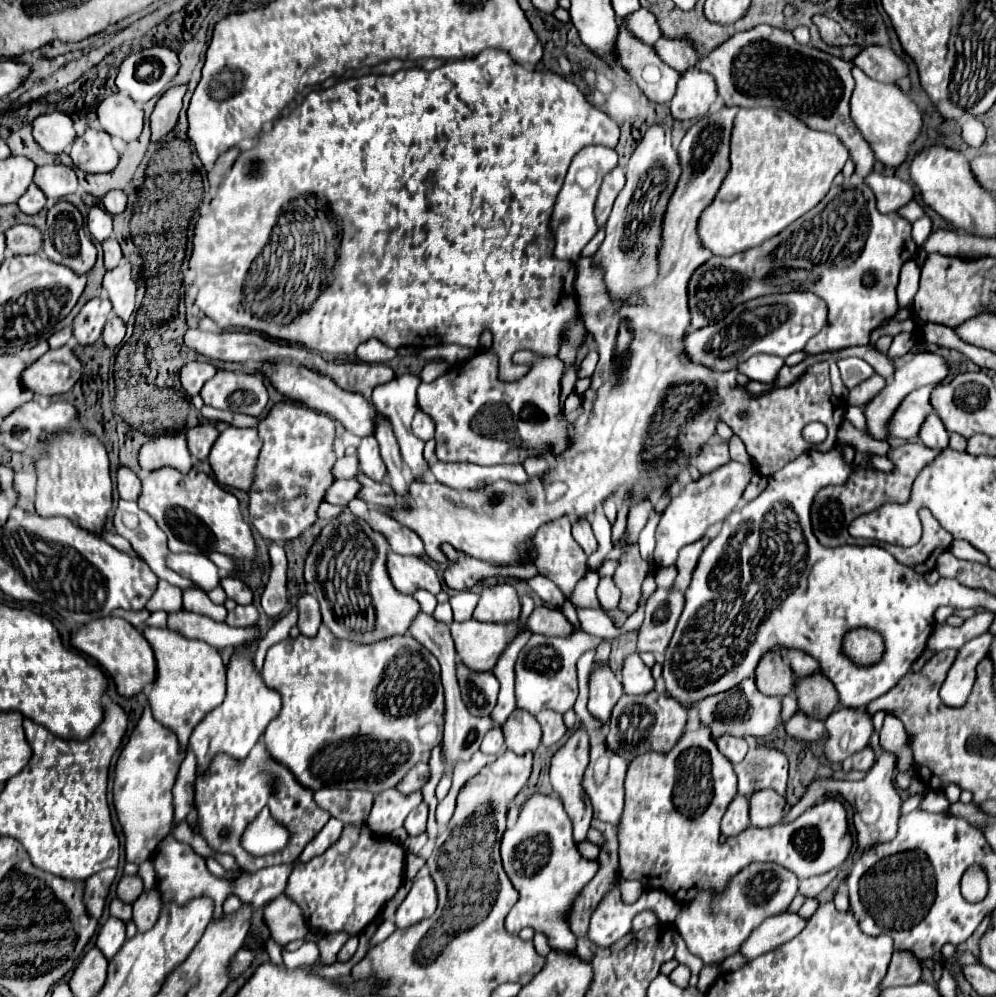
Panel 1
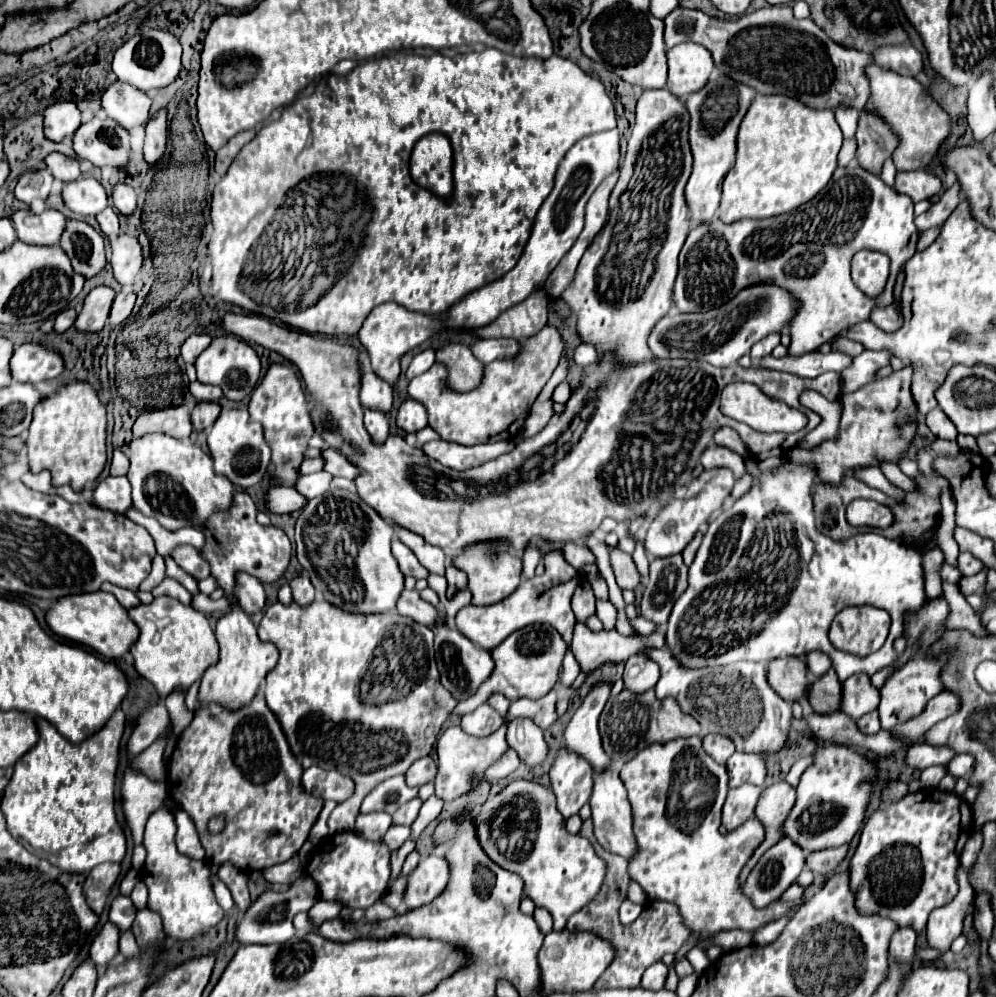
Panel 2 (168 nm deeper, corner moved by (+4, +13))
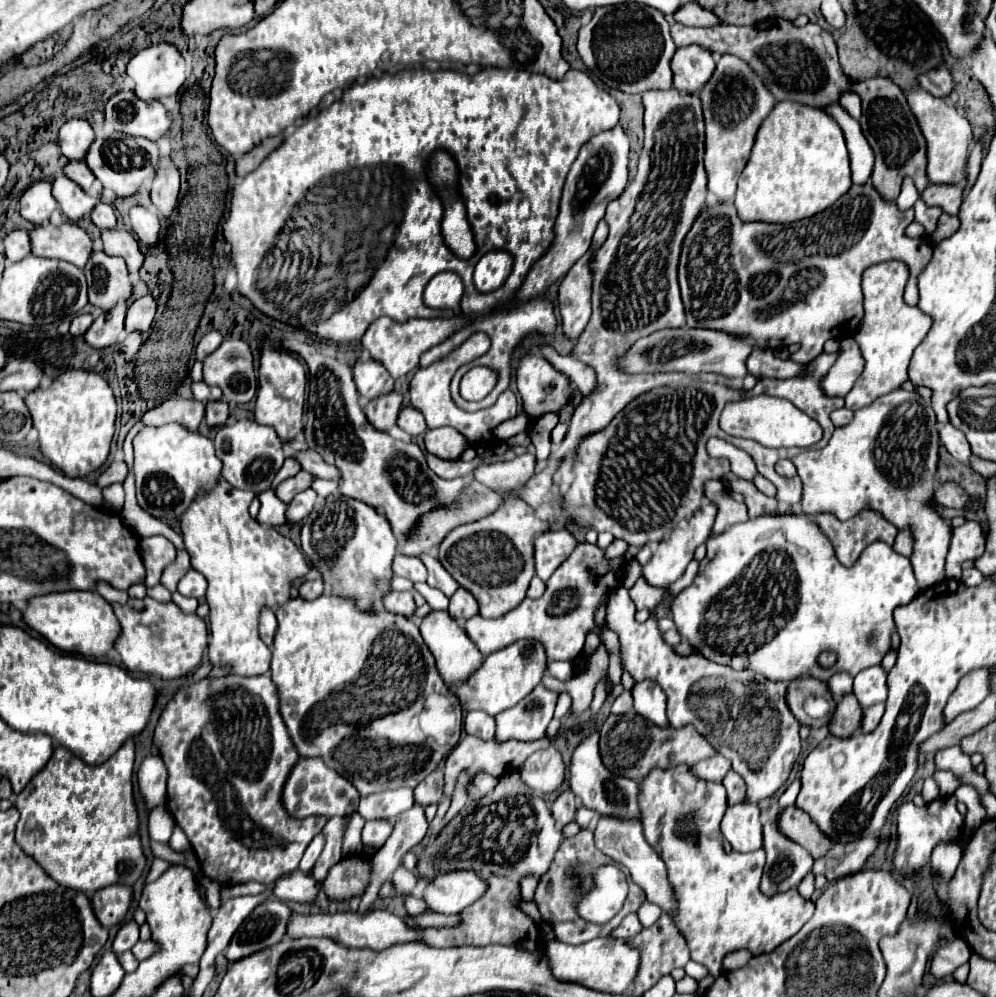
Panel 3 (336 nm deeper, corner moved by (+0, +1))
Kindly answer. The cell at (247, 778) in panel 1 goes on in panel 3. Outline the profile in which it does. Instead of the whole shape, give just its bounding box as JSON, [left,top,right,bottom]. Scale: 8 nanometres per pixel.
[155,676,327,886]

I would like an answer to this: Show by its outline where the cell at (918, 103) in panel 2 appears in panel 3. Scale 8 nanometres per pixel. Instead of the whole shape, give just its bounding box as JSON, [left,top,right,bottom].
[905,86,973,184]

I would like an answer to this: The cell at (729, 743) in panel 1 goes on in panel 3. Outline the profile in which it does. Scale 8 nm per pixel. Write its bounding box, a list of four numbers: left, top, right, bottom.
[691,754,731,782]

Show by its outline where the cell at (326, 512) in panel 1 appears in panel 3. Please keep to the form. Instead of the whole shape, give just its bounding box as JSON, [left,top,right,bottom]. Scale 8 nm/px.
[257,490,287,526]

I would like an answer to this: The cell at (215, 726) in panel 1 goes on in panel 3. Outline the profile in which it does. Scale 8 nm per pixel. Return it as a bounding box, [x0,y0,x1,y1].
[181,478,311,676]

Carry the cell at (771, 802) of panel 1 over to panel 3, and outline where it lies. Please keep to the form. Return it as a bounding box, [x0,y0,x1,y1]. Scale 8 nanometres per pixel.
[777,804,833,858]

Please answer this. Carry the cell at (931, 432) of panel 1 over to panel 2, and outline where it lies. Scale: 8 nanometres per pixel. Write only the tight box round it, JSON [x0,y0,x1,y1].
[927,408,959,440]

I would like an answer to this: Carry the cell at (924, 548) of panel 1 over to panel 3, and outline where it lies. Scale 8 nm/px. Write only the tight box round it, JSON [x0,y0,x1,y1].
[815,510,897,566]

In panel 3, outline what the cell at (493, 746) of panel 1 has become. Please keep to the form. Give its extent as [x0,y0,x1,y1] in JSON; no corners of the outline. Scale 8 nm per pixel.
[465,712,495,740]

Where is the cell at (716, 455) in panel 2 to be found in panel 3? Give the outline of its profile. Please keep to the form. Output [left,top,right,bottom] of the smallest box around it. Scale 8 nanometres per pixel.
[723,472,777,518]

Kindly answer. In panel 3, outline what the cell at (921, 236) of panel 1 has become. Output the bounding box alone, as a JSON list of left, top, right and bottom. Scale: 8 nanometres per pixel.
[915,200,941,234]

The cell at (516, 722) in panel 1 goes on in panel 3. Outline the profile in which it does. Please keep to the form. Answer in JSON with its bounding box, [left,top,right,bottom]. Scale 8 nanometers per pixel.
[519,746,565,794]

